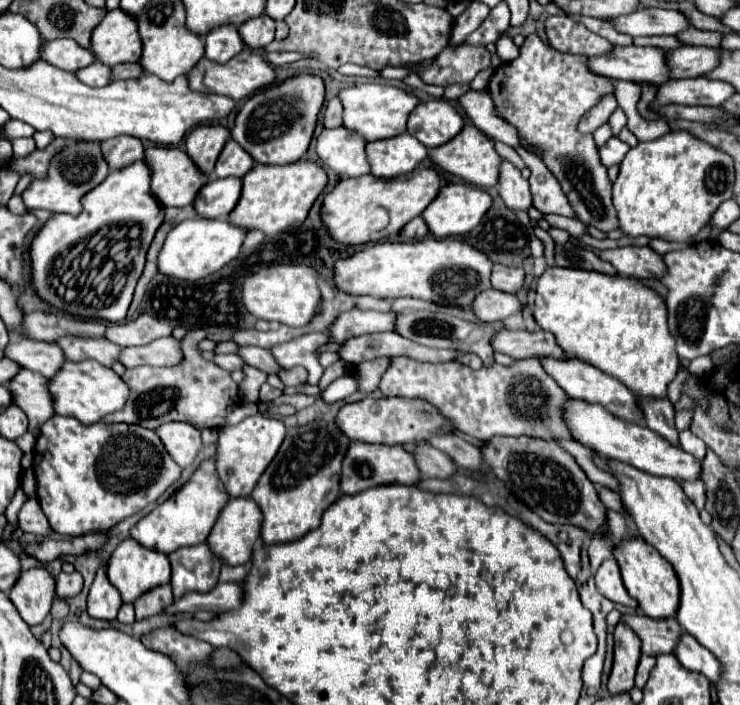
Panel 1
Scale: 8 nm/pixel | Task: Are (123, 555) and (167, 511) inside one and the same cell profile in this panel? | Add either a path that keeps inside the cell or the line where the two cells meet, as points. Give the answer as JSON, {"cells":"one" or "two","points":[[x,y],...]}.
{"cells":"two","points":[[131,537],[146,548],[159,550],[167,554]]}

